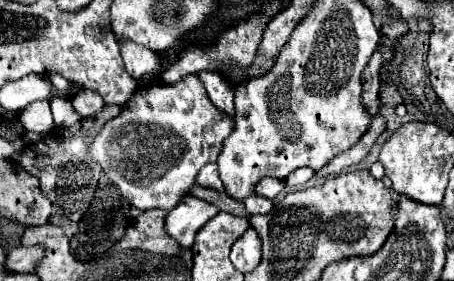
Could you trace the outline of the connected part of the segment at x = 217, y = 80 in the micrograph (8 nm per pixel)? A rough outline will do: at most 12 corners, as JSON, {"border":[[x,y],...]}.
{"border":[[214,71],[198,75],[210,101],[234,119],[234,89]]}

